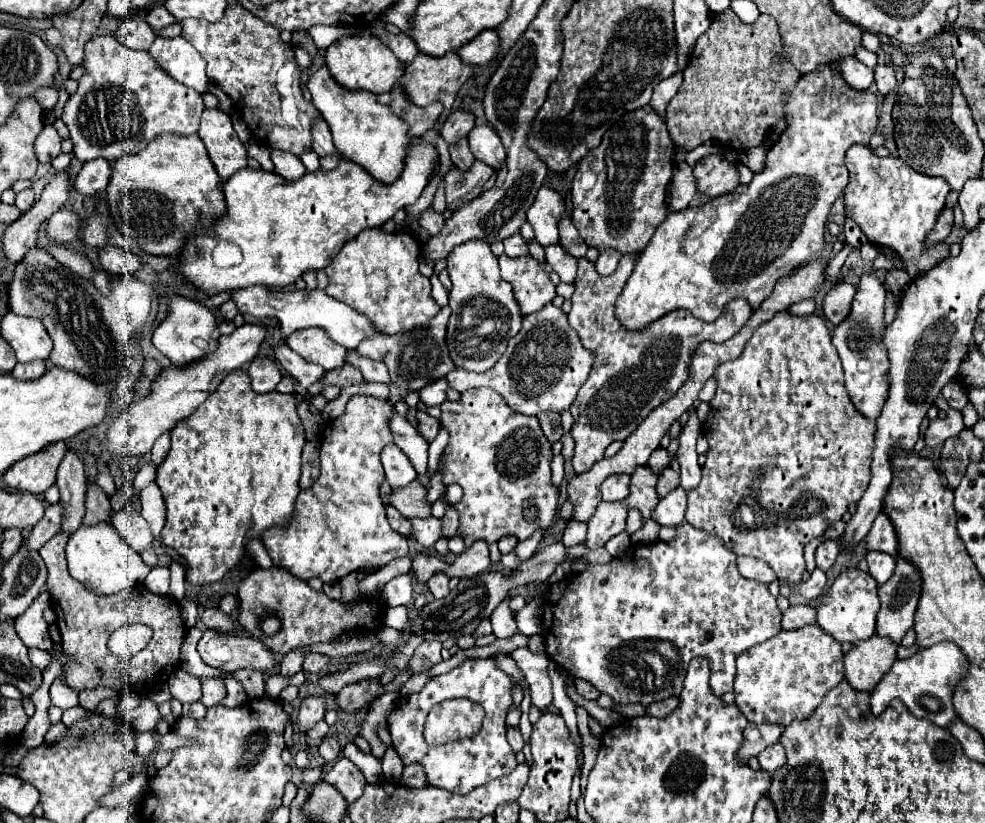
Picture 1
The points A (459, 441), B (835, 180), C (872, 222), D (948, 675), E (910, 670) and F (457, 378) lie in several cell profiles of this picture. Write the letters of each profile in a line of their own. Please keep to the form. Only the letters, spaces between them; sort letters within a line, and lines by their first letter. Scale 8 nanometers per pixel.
A
B
C
D E
F

